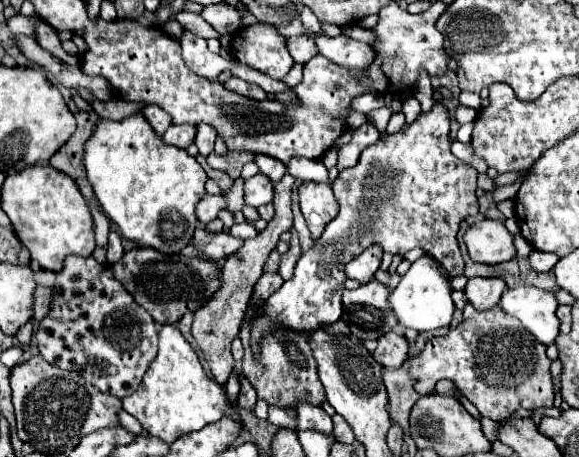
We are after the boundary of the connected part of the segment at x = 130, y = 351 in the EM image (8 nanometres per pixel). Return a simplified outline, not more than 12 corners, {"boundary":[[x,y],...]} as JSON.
{"boundary":[[68,256],[38,352],[104,394],[134,394],[152,316],[110,264]]}

